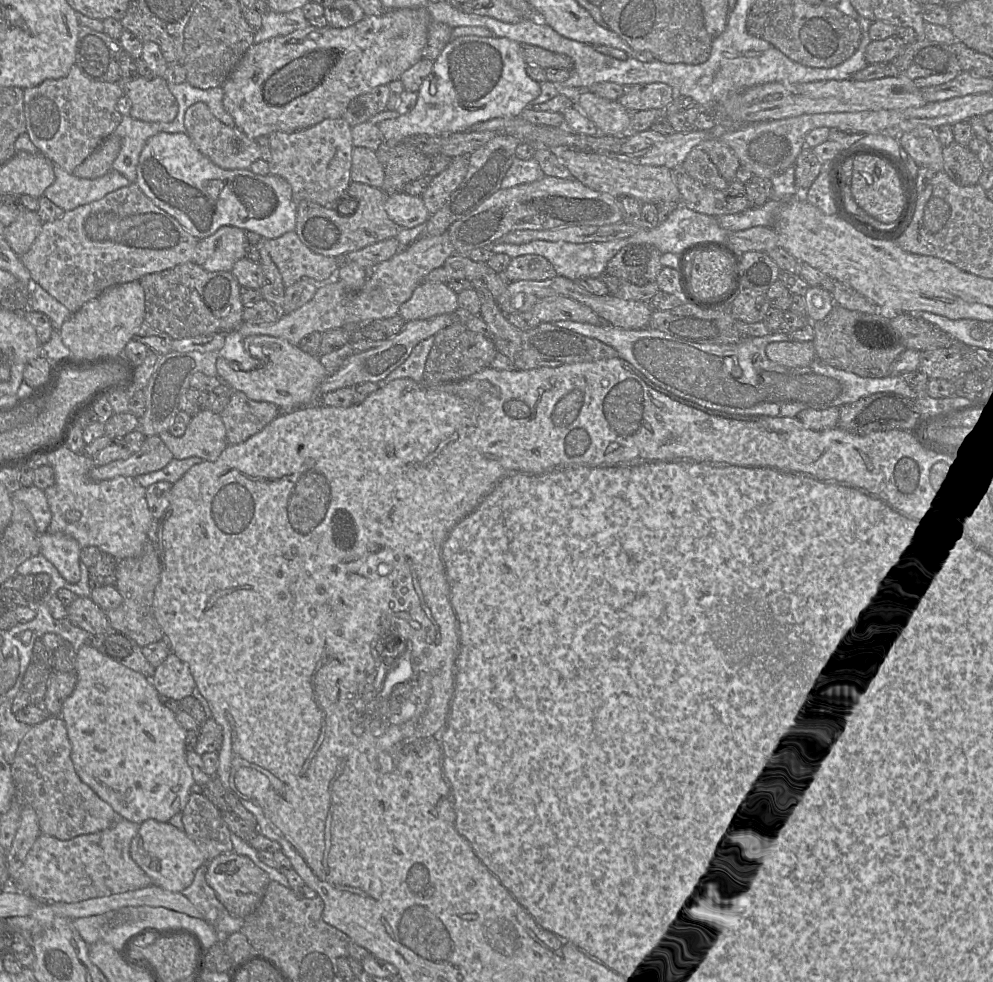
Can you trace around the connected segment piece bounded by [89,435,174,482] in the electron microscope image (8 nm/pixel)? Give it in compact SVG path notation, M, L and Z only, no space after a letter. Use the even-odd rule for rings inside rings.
M157 435L147 437L140 450L124 460L113 461L104 466L95 466L89 478L99 482L118 476L136 478L164 468L174 459L172 452Z

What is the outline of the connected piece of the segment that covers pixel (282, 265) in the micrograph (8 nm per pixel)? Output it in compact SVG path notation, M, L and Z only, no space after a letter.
M295 231L267 240L266 249L278 267L285 287L302 278L309 278L317 284L325 283L340 267L340 258L312 252Z

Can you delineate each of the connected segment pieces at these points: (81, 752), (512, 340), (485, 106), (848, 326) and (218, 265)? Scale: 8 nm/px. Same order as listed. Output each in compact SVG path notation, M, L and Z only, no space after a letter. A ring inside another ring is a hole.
M90 643L82 645L77 650L75 671L77 674L77 683L72 694L64 701L60 717L64 720L67 728L68 738L71 743L71 759L79 778L102 800L108 803L116 813L128 821L139 825L149 819L159 822L168 822L172 816L183 811L195 787L192 770L188 766L186 758L186 730L184 730L176 720L176 714L160 702L160 695L152 685L150 679L104 656Z
M474 279L470 282L479 296L481 302L480 317L493 334L493 344L497 351L507 356L519 370L559 367L567 364L595 362L619 357L618 352L613 347L597 339L555 326L552 323L542 322L537 327L527 331L518 329L508 321L502 310L500 310L482 279Z
M462 36L450 40L433 61L433 69L423 80L414 108L377 126L384 141L403 141L412 135L444 136L467 131L472 125L494 118L518 118L541 93L541 84L527 74L527 63L519 43L505 37Z
M835 305L832 311L821 321L813 322L815 331L812 343L817 358L835 368L867 378L884 378L891 375L891 365L906 350L899 336L890 325L888 313L869 314L852 311Z
M222 226L211 236L198 241L194 263L208 272L231 271L238 260L245 258L247 243L245 230Z

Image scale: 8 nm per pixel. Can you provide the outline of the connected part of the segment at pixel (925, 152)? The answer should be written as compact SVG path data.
M918 126L903 133L898 141L919 167L928 167L936 172L943 170L943 146L933 128Z

